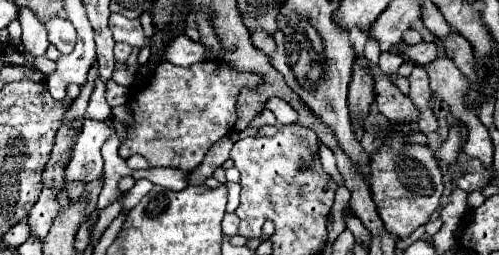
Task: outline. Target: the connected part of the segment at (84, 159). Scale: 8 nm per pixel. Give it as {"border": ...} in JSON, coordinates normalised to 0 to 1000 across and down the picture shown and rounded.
{"border":[[[174,467],[166,482],[166,506],[150,553],[142,624],[134,639],[130,710],[186,710],[206,671],[206,624],[202,624],[202,569],[230,522],[226,467],[190,475]]]}

